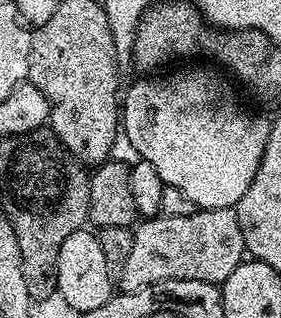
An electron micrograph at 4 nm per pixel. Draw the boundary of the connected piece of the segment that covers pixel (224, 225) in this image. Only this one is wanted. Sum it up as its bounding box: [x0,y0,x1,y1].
[117,207,245,293]

